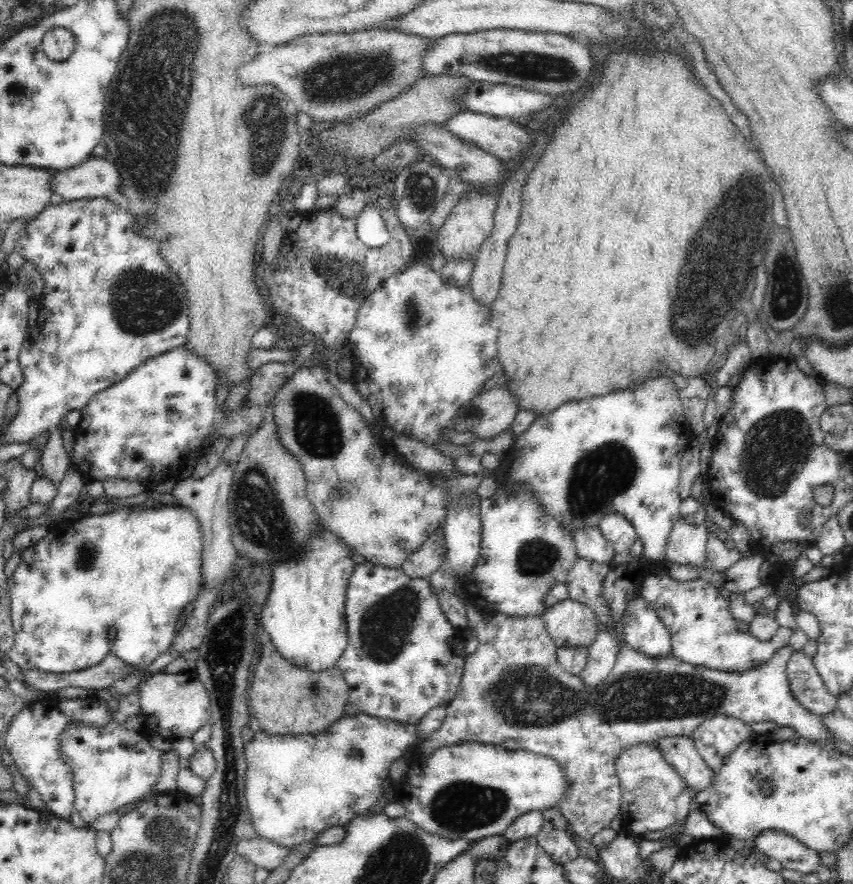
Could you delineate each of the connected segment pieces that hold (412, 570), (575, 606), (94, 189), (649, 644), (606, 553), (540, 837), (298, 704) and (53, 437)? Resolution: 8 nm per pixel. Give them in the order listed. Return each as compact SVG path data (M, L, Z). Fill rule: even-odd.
M431 534L428 540L413 552L409 559L401 566L401 569L412 577L427 579L436 570L442 569L447 560L445 538Z
M570 598L545 608L541 617L557 649L592 648L600 622L592 608Z
M92 157L76 168L59 170L52 187L55 194L66 200L102 198L112 202L115 195L122 194L122 179L114 163Z
M634 594L620 618L625 644L650 657L666 657L671 652L671 635L656 611L641 597Z
M599 527L583 528L573 534L578 558L612 565L615 550Z
M543 822L536 839L539 847L544 849L556 864L566 864L578 856L578 849L570 835L555 828L550 822Z
M268 642L268 644L262 644L262 648L260 648L260 662L258 662L258 666L256 666L256 672L254 672L254 682L252 682L252 688L250 688L250 716L258 722L258 728L266 735L270 736L298 736L298 735L317 735L320 733L325 733L337 720L344 718L345 715L345 707L350 702L349 696L349 688L347 683L345 682L345 677L343 673L336 667L330 668L330 670L324 670L324 672L307 672L306 670L301 670L296 666L293 666L288 660L284 660L284 658L278 653L278 650L273 646L272 642Z
M60 427L53 428L49 439L43 448L37 469L41 469L46 479L50 479L57 486L65 479L64 475L70 467L69 453L65 450L60 437Z

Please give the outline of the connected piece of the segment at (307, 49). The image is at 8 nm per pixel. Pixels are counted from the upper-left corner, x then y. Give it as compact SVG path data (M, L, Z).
M375 27L350 34L324 33L295 38L275 49L264 48L254 60L244 63L238 70L244 86L271 84L288 96L291 107L296 112L305 112L318 124L342 121L352 114L370 112L379 104L396 98L425 76L427 50L433 39L414 34L406 34L397 29Z

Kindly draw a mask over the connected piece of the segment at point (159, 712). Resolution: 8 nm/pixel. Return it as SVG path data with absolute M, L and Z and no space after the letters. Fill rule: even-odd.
M154 673L142 681L136 690L140 696L140 713L146 728L154 730L169 740L179 737L191 737L196 734L212 717L209 696L206 687L193 674Z

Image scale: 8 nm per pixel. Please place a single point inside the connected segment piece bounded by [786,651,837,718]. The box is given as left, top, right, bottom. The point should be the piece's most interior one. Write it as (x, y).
(809, 691)

